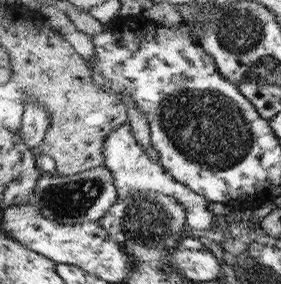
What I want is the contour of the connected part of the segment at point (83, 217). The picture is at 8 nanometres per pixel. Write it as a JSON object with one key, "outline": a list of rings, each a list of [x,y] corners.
{"outline":[[[96,168],[76,176],[42,176],[30,204],[39,208],[43,215],[64,224],[86,224],[106,217],[108,211],[120,199],[116,178],[110,168]]]}

